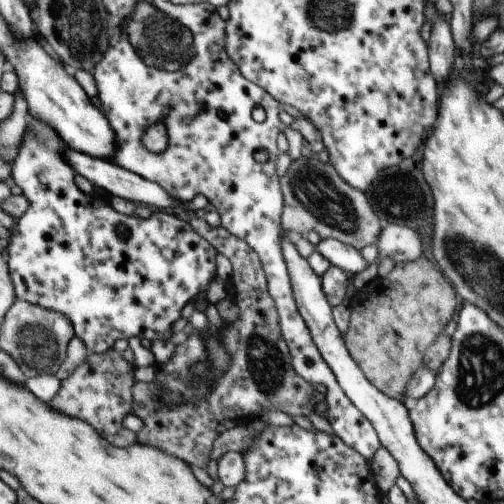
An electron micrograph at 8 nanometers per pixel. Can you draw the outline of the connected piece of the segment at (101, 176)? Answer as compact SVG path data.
M67 147L67 158L70 159L71 166L73 166L85 180L89 181L93 187L103 189L109 197L116 196L123 200L128 200L131 203L144 204L147 208L154 210L169 208L180 204L173 198L170 198L168 193L165 193L157 184L144 180L133 172L117 167L111 160L92 158L81 152L75 152L75 150L71 150L69 147Z

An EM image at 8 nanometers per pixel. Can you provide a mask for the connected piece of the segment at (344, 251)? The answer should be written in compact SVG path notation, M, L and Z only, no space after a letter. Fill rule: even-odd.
M331 238L321 240L315 251L325 258L329 265L343 270L351 277L369 265L355 248Z

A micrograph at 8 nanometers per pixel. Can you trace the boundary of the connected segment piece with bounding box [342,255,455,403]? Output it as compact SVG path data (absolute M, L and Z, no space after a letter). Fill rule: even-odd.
M420 255L418 259L407 263L395 263L386 277L375 277L357 292L357 302L349 308L349 326L342 337L346 350L358 363L365 377L389 398L403 403L403 394L409 384L410 377L421 367L425 349L435 341L435 336L443 330L445 322L453 316L455 310L455 294L443 280L443 274L435 264Z

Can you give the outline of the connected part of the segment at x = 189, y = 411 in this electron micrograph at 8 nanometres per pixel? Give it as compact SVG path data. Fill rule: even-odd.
M191 218L189 226L231 266L230 279L235 287L235 305L239 307L239 316L233 323L224 323L222 330L225 334L220 332L223 335L222 342L231 356L230 368L219 374L210 397L199 400L191 398L191 402L187 402L185 406L175 408L165 408L165 404L159 402L159 384L135 381L131 389L131 394L134 394L131 414L142 422L141 430L135 432L136 442L181 458L183 462L190 464L199 482L210 487L214 481L205 472L205 466L209 460L209 448L213 446L215 436L221 432L219 424L249 414L253 418L261 418L263 411L280 411L290 417L306 417L314 412L316 404L313 386L294 370L278 326L277 308L266 290L265 272L253 248L221 226L210 228L202 219Z

